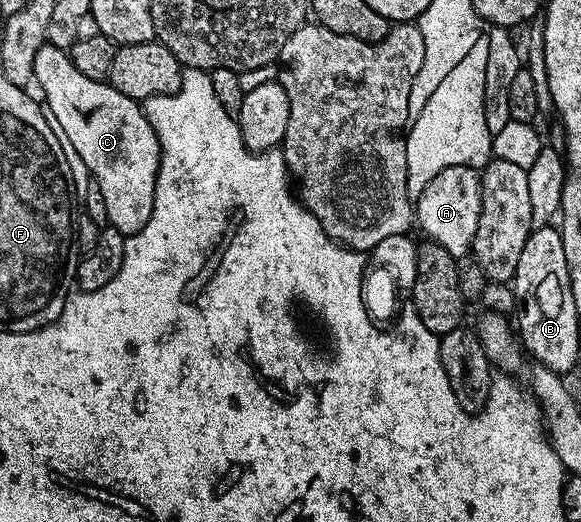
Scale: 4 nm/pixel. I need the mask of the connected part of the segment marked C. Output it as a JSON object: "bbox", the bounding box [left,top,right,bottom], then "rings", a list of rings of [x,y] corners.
{"bbox":[33,44,159,236],"rings":[[[44,44],[33,60],[34,85],[43,93],[42,101],[52,110],[69,136],[70,143],[84,161],[90,177],[101,184],[105,195],[107,221],[117,232],[130,236],[141,232],[153,216],[153,196],[159,171],[159,141],[142,105],[129,96],[121,96],[108,81],[89,80],[73,68],[68,51]]]}

